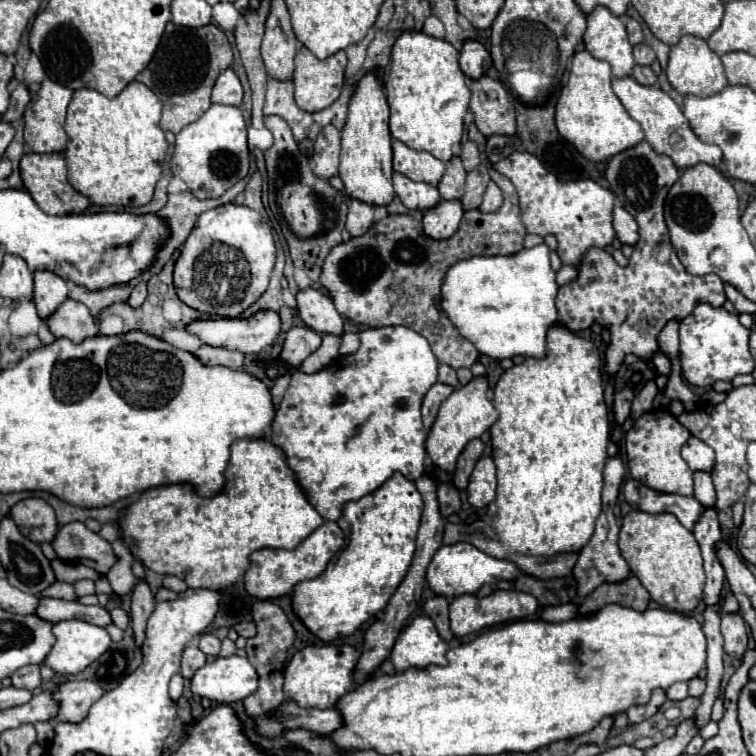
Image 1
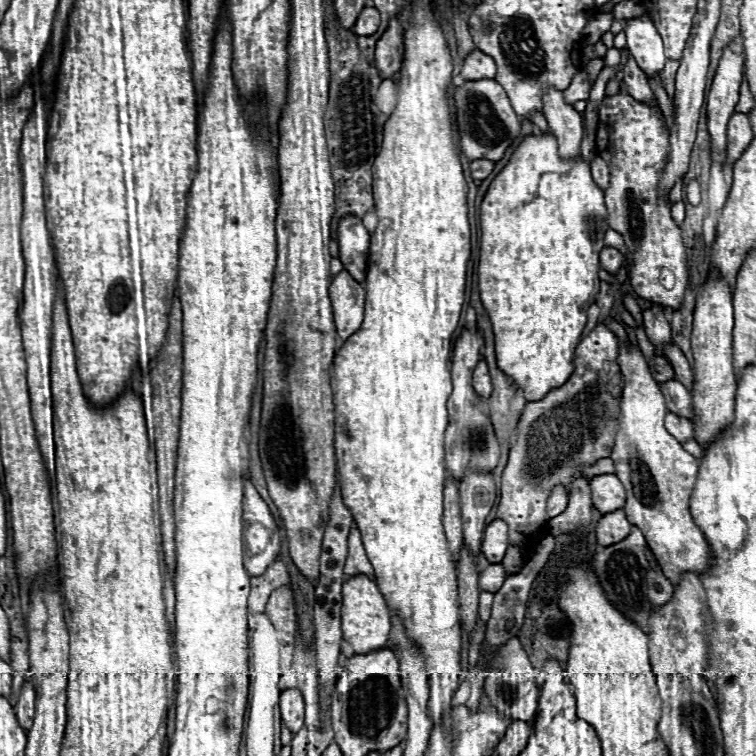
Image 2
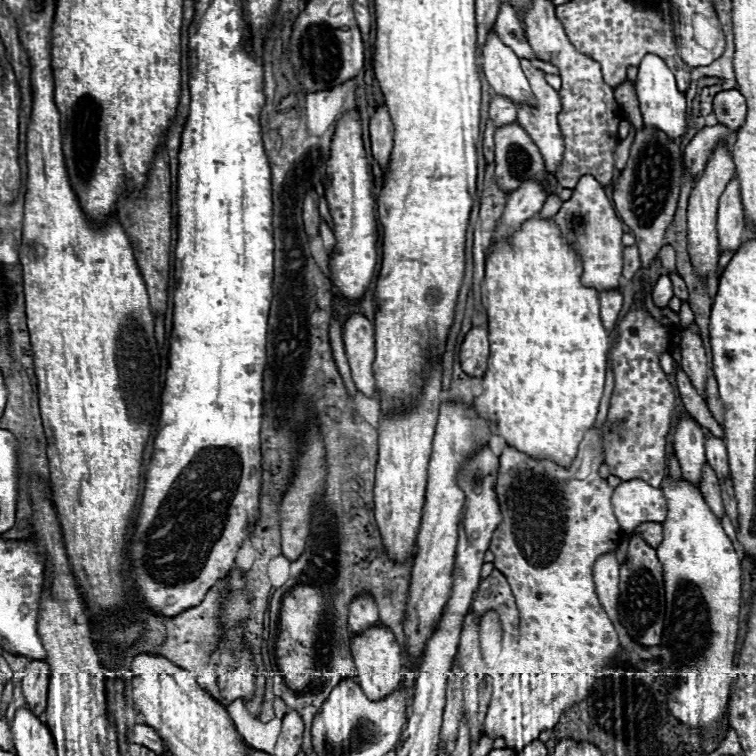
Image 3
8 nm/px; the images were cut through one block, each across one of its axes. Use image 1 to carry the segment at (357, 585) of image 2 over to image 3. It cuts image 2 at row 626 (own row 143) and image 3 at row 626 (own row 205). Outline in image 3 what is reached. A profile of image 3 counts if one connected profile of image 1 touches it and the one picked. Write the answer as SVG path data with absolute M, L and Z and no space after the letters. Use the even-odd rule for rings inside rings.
M384 624L380 626L370 626L370 630L364 630L362 634L354 634L350 638L350 652L356 664L356 676L358 676L358 684L362 686L362 690L366 692L366 696L370 700L378 700L384 698L386 694L390 694L392 690L396 690L400 686L400 678L402 678L402 648L396 642L396 636L392 634L392 630Z

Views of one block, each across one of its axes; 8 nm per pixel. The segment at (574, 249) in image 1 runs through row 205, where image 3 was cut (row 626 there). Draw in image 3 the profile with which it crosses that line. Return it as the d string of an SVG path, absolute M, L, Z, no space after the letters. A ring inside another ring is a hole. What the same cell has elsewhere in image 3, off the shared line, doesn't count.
M604 428L588 430L578 448L578 456L568 468L562 468L552 460L532 458L512 446L500 456L496 492L504 520L494 532L490 550L496 556L494 568L506 576L520 612L520 648L516 660L522 664L510 664L510 676L500 684L492 684L492 702L482 728L484 736L504 738L506 748L516 752L534 742L542 730L554 728L562 710L568 710L574 702L586 698L600 679L616 672L620 664L622 647L618 634L604 612L592 582L596 558L616 550L622 536L622 528L618 526L610 504L612 488L598 474L598 468L604 464L604 452L600 452L602 438ZM582 468L588 470L586 478L580 478Z

